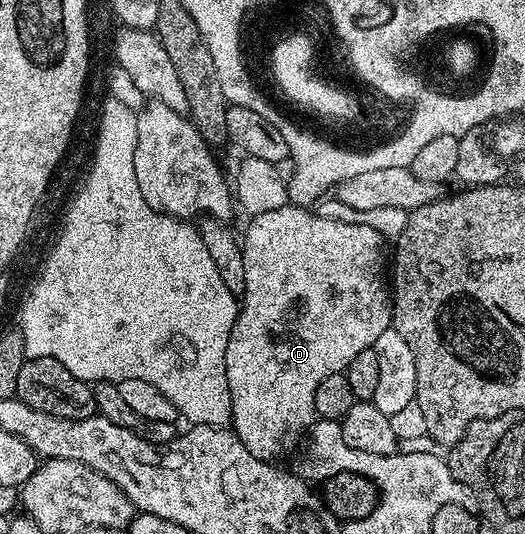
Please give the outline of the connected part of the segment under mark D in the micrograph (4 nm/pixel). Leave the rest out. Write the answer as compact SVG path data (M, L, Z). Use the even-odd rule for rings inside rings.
M289 204L274 212L262 212L251 219L252 222L242 234L242 264L246 268L246 288L238 302L236 323L230 332L230 340L226 344L226 384L230 388L232 401L231 429L240 437L242 444L254 456L263 462L275 463L276 458L283 456L287 450L295 451L308 433L308 427L316 418L314 408L314 392L318 392L318 384L326 380L326 376L343 374L347 371L350 360L358 356L358 352L375 347L378 336L390 329L392 324L392 299L390 286L386 281L386 258L384 262L384 246L386 240L374 228L366 224L346 224L340 220L326 220L318 216L315 209L305 208L300 204Z

